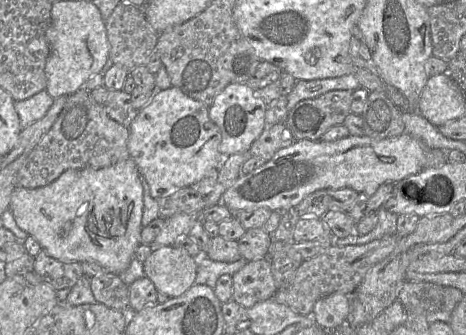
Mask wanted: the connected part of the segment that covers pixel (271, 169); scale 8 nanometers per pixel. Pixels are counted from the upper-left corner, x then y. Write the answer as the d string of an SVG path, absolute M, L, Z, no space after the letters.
M406 132L386 139L349 135L332 142L296 140L259 168L240 176L225 191L223 205L233 213L257 208L281 212L295 208L306 196L322 189L351 188L373 195L382 184L398 182L425 169L428 150Z

